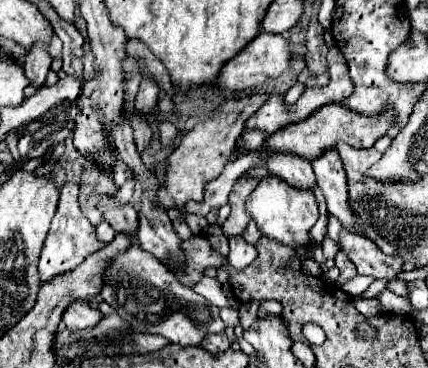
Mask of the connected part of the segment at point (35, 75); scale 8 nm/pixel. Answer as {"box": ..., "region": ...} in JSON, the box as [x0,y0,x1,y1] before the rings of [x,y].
{"box":[23,43,53,89],"region":[[[37,43],[31,49],[27,49],[23,69],[25,69],[27,79],[31,81],[33,87],[37,87],[37,89],[45,87],[45,79],[47,79],[47,71],[51,67],[51,61],[53,59],[51,59],[45,43]]]}

